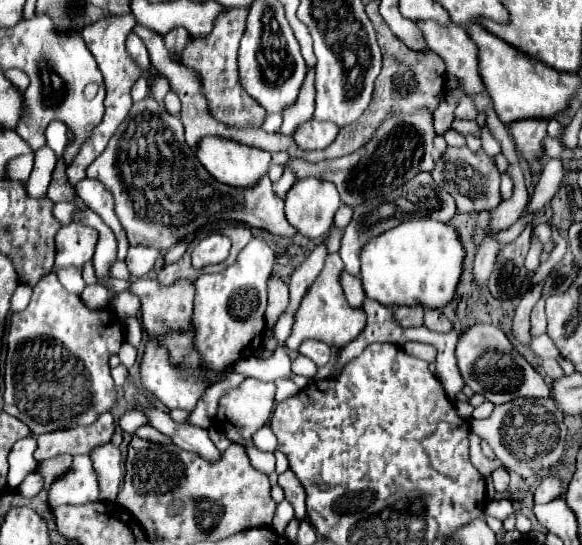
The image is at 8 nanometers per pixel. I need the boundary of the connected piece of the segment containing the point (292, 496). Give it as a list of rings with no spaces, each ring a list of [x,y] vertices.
[[[291,470],[279,474],[279,486],[285,492],[285,500],[291,502],[293,510],[295,510],[295,518],[303,520],[305,518],[305,490],[301,486],[301,482],[293,476]]]

